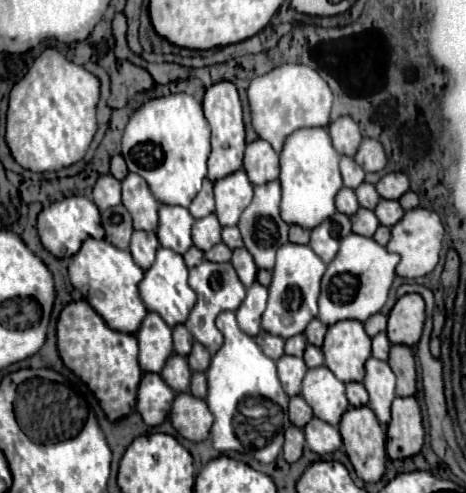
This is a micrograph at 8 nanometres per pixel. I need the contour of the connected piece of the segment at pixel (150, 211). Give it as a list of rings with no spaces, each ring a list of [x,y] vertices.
[[[127,174],[121,186],[123,206],[131,212],[135,230],[155,230],[159,226],[159,202],[151,194],[149,184],[139,174]]]

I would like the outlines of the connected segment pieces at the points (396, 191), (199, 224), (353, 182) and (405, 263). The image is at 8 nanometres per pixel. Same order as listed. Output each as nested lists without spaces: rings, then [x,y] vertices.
[[[391,172],[385,174],[375,188],[385,200],[399,200],[409,190],[409,178],[403,172]]]
[[[209,214],[207,218],[195,220],[195,224],[193,224],[193,246],[207,252],[219,242],[221,242],[221,224],[219,224],[215,214]]]
[[[341,156],[341,176],[347,188],[359,188],[365,182],[365,170],[349,156]]]
[[[415,208],[405,212],[405,216],[391,228],[391,240],[387,244],[389,252],[401,256],[401,262],[397,264],[397,274],[403,278],[419,278],[433,272],[433,268],[439,262],[443,234],[445,228],[441,224],[441,218],[435,212],[429,212],[425,208]]]

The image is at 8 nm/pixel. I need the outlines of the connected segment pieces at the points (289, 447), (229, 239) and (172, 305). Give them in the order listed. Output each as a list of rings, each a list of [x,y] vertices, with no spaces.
[[[291,426],[285,434],[285,446],[283,446],[283,454],[285,454],[285,460],[291,464],[291,462],[297,462],[301,456],[303,456],[303,446],[305,446],[305,434],[301,428],[297,426]]]
[[[233,226],[233,228],[223,228],[223,242],[225,242],[227,246],[231,246],[231,250],[241,248],[241,246],[243,246],[243,240],[241,240],[239,228],[237,228],[237,226]]]
[[[167,248],[157,250],[157,258],[155,258],[153,266],[145,272],[145,278],[139,284],[139,294],[141,294],[141,300],[145,302],[147,310],[157,312],[165,320],[165,324],[171,328],[187,322],[189,312],[197,300],[197,294],[193,292],[193,288],[187,282],[187,266],[183,262],[183,256],[173,250],[167,250]]]

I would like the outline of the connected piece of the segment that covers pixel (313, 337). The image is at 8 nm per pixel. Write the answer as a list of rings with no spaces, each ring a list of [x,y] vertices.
[[[313,318],[305,330],[305,336],[309,340],[309,344],[313,346],[323,346],[323,338],[325,338],[325,332],[327,332],[327,326],[323,322],[319,322],[317,318]]]

